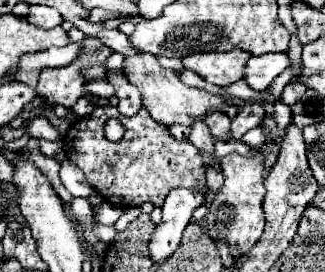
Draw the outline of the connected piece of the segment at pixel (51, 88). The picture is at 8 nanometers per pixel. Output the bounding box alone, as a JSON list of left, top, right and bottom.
[37,36,113,108]

